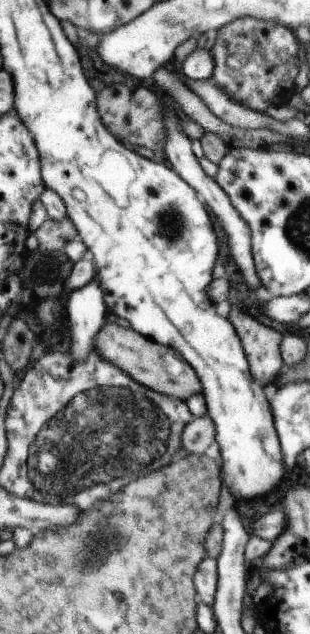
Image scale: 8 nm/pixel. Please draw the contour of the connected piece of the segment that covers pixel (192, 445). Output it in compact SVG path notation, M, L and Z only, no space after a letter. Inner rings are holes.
M207 417L193 418L182 432L181 446L195 455L215 450L214 423Z

